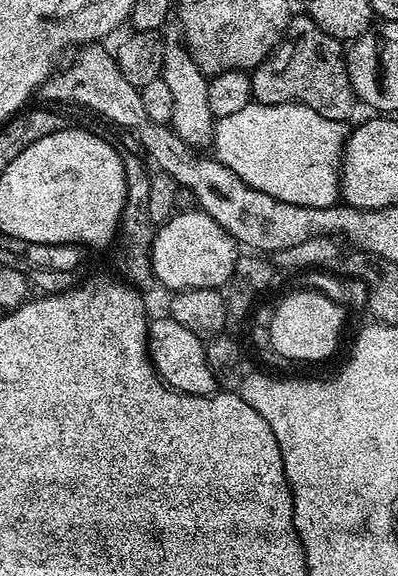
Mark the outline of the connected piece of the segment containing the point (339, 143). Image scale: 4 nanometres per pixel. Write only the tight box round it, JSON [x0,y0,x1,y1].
[213,101,349,207]

